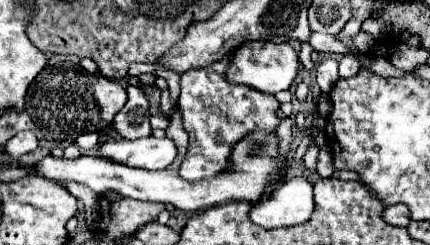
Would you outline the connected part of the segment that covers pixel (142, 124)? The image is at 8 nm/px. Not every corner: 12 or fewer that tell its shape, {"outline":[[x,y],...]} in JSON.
{"outline":[[128,86],[128,102],[112,122],[126,140],[150,136],[148,100]]}

